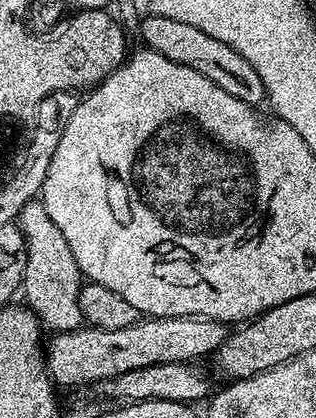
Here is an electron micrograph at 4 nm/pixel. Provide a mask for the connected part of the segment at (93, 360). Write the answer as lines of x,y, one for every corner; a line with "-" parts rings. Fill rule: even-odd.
174,316
173,318
141,317
129,327
111,329
89,326
87,324
78,330
53,333
52,343
46,346
48,360
48,375
52,377
57,387
63,386
92,386
110,380
114,376
122,376
122,372
134,372
134,368
150,368
150,364
170,364
171,362
190,362
204,360
207,356
215,355
216,351
226,341
230,333
229,327
212,318
196,318
195,316

